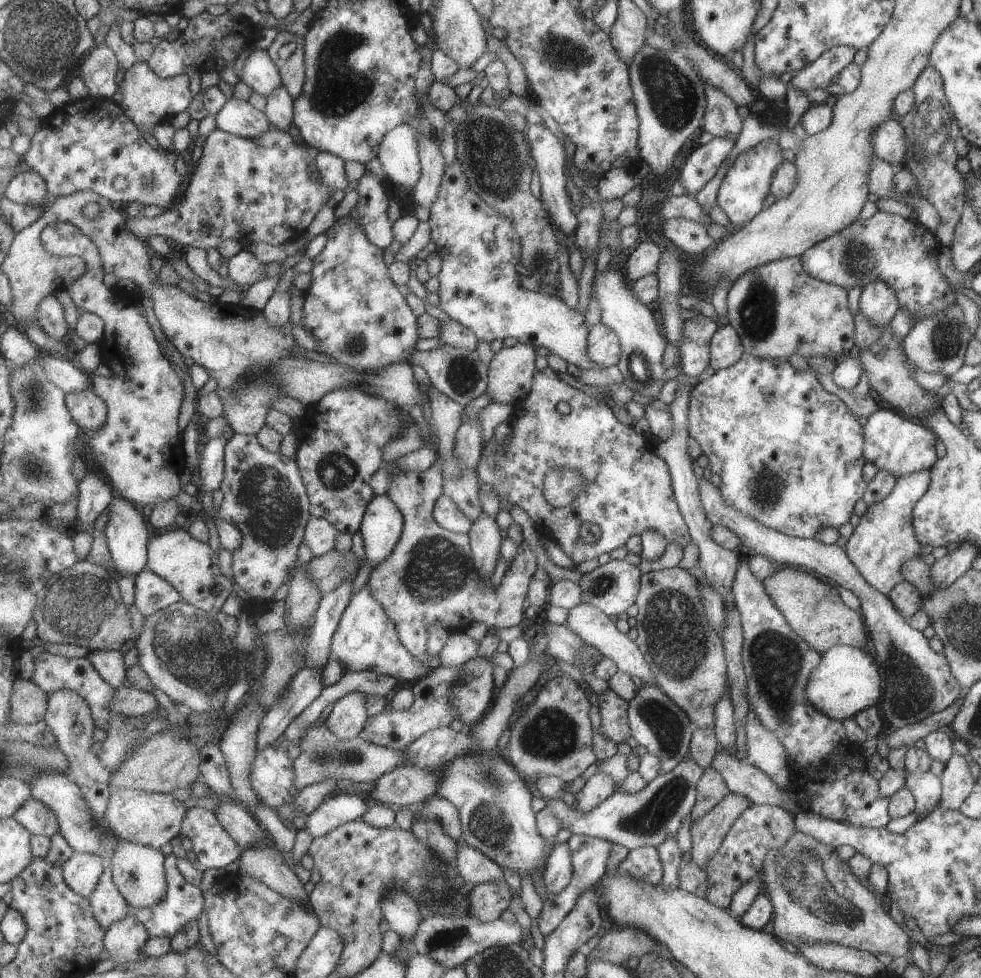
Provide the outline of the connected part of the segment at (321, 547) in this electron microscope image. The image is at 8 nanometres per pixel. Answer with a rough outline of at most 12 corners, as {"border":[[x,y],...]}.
{"border":[[312,517],[305,544],[315,556],[338,548],[341,530],[328,519]]}

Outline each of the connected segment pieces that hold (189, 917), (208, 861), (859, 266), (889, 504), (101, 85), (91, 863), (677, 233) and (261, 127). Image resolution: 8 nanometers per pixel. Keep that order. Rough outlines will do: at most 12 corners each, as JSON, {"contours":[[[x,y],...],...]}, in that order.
{"contours":[[[167,856],[168,896],[134,909],[153,937],[174,938],[206,911],[202,888]],[[202,807],[188,809],[182,836],[194,859],[222,868],[242,858],[240,842]],[[877,211],[808,248],[813,278],[880,280],[915,322],[952,307],[942,244]],[[928,470],[898,477],[843,547],[881,594],[921,556],[913,509]],[[101,45],[82,64],[93,96],[112,99],[121,60]],[[77,852],[65,876],[76,892],[90,899],[108,862]],[[666,219],[663,235],[680,251],[702,254],[718,245],[707,225]],[[235,96],[218,128],[260,138],[275,128],[267,112]]]}

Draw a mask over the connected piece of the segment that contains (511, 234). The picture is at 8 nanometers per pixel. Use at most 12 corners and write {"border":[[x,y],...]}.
{"border":[[464,164],[432,206],[440,308],[482,341],[569,364],[585,314],[522,286],[522,237]]}

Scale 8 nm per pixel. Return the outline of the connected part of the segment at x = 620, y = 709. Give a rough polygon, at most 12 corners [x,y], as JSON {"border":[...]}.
{"border":[[610,687],[598,695],[602,734],[615,743],[632,736],[628,701]]}

